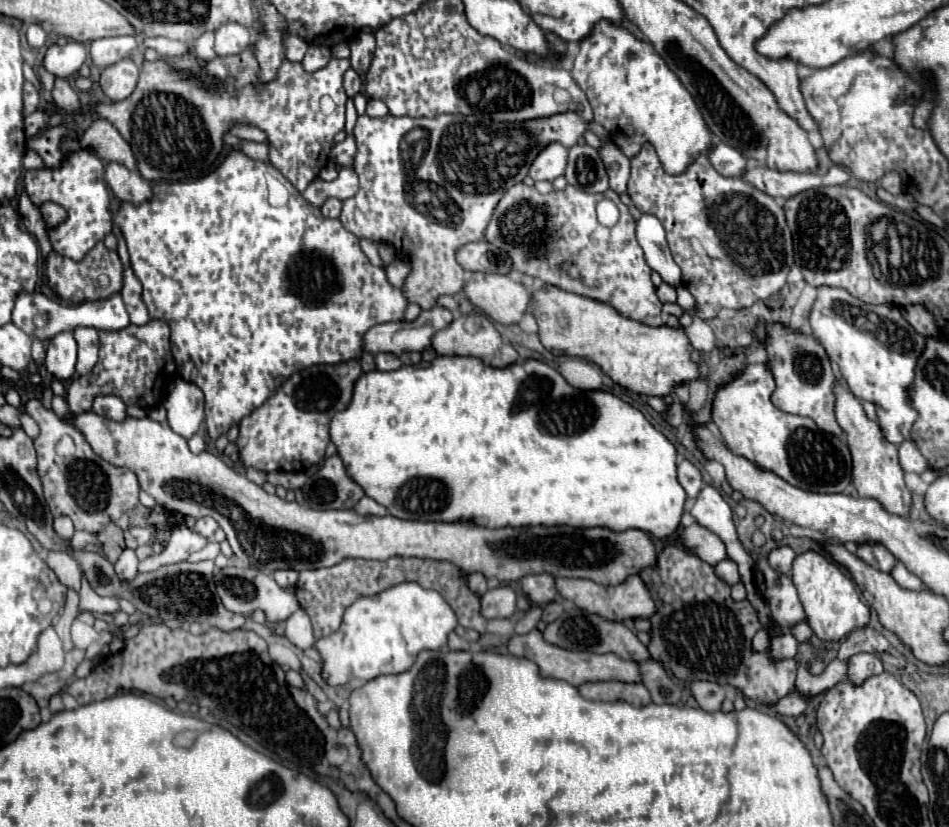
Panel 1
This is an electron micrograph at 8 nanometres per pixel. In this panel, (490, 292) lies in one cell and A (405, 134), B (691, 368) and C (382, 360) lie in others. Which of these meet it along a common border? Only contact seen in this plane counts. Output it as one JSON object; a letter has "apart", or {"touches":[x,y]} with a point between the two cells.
{"A":{"touches":[464,283]},"B":{"touches":[532,298]},"C":"apart"}

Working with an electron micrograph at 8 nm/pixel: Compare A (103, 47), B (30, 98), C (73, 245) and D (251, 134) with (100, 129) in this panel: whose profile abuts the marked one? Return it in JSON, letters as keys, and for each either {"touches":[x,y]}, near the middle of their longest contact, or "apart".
{"A":"apart","B":"apart","C":{"touches":[94,153]},"D":"apart"}

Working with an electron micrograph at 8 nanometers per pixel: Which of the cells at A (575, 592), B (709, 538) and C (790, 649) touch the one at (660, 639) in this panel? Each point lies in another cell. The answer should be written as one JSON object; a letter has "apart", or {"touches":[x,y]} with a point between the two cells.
{"A":{"touches":[649,593]},"B":{"touches":[696,555]},"C":{"touches":[780,657]}}

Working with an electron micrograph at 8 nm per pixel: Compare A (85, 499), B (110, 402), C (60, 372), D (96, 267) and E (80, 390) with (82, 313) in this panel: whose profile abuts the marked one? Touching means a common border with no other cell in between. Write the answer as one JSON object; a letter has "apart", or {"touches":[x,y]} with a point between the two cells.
{"A":"apart","B":"apart","C":{"touches":[57,334]},"D":{"touches":[88,300]},"E":{"touches":[114,330]}}

